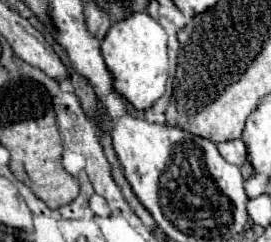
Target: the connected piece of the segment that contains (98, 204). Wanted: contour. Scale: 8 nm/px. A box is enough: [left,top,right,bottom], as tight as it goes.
[89,195,111,217]

